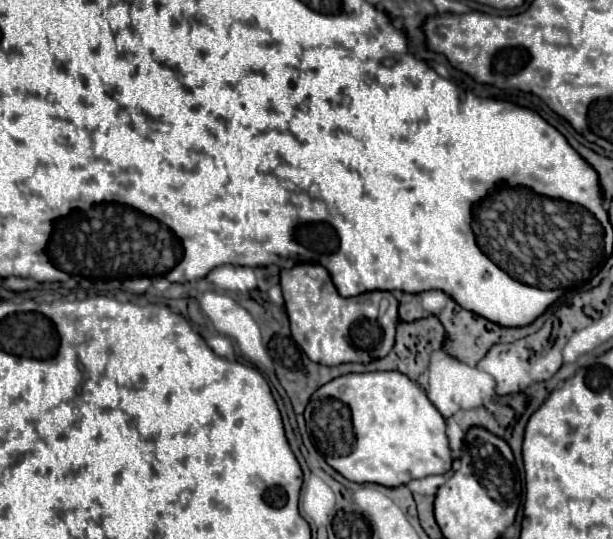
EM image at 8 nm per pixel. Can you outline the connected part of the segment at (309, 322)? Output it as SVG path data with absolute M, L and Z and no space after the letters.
M300 263L292 269L282 269L280 285L292 337L312 361L320 365L370 363L392 351L398 301L390 291L370 291L346 299L336 291L328 271L318 263Z

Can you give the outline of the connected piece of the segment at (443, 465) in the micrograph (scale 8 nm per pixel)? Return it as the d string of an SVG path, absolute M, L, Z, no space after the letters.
M400 371L348 373L336 377L318 391L314 391L312 399L304 409L304 419L312 435L314 447L324 457L324 461L354 483L378 483L386 487L400 487L412 479L446 473L452 465L444 417L430 403L424 389L418 387L418 383L412 383Z

